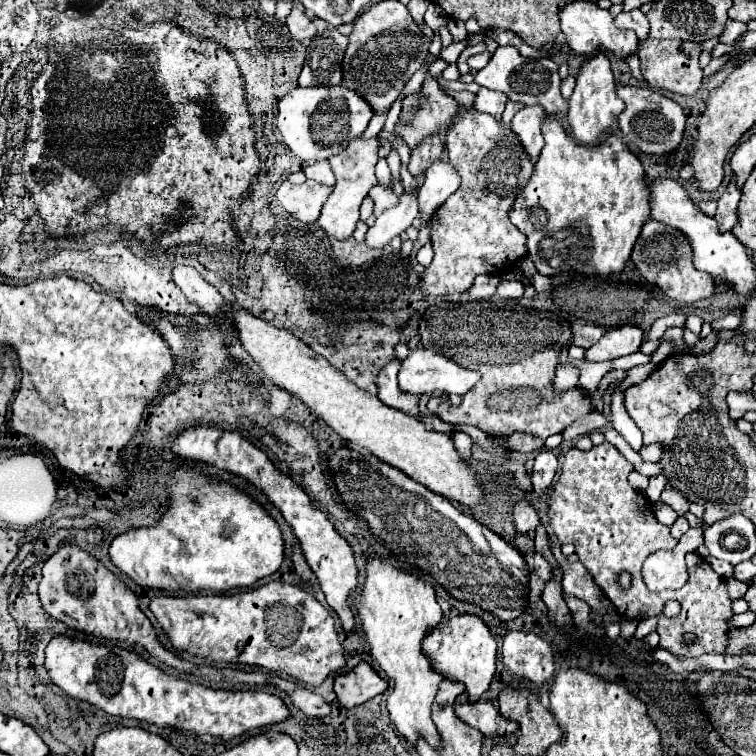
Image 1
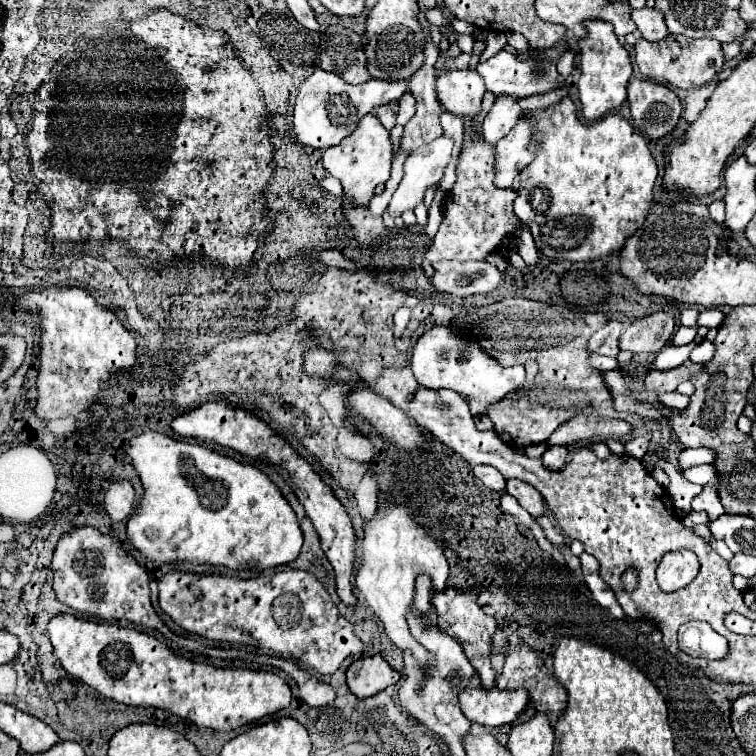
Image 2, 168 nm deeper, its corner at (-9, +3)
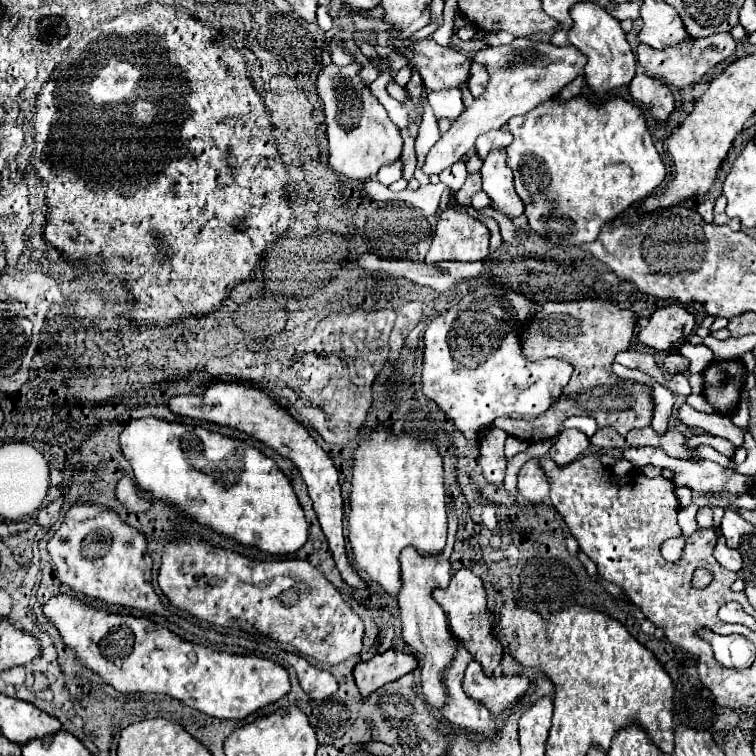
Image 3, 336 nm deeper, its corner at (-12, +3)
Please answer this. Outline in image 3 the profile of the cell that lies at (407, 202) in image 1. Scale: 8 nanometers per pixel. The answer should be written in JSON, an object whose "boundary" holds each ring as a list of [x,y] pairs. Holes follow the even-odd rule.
{"boundary":[[[506,31],[489,33],[487,40],[498,47],[490,45],[474,55],[472,61],[484,63],[490,71],[488,89],[478,99],[474,99],[474,103],[452,123],[448,133],[444,133],[440,141],[428,151],[420,167],[426,175],[440,175],[444,169],[448,169],[472,151],[478,135],[492,129],[500,129],[508,123],[510,117],[524,115],[532,111],[538,103],[552,99],[564,85],[574,81],[584,71],[586,57],[576,47],[556,47],[552,43],[544,43],[530,37],[514,38]]]}

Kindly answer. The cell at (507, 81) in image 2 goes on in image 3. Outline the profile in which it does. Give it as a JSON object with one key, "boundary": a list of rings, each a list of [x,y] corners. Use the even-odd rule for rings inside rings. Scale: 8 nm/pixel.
{"boundary":[[[474,63],[474,65],[472,65],[472,77],[470,77],[470,81],[468,81],[470,93],[472,93],[474,97],[480,97],[480,93],[486,91],[488,79],[490,79],[490,77],[488,77],[486,67],[480,65],[480,63]]]}

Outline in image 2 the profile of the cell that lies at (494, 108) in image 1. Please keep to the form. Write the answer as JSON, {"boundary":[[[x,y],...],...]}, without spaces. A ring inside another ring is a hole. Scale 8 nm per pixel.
{"boundary":[[[497,97],[495,105],[487,113],[483,121],[483,139],[487,143],[497,143],[501,137],[505,137],[521,119],[521,107],[511,97]]]}

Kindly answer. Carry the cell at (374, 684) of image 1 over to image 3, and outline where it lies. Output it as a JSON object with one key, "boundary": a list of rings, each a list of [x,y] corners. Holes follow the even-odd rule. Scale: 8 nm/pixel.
{"boundary":[[[388,649],[386,653],[374,655],[370,661],[362,661],[354,667],[354,679],[362,693],[362,697],[368,697],[382,685],[400,679],[402,675],[414,671],[418,661],[412,655],[404,655],[400,651]]]}

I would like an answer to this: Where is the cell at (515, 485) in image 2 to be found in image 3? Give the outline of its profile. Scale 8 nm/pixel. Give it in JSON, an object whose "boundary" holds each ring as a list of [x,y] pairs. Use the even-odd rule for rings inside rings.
{"boundary":[[[536,459],[524,463],[518,473],[518,491],[530,503],[542,503],[548,499],[548,481]]]}

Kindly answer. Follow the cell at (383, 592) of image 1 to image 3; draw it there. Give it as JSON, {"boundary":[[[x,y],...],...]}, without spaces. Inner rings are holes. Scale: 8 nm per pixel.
{"boundary":[[[378,427],[366,443],[356,449],[352,493],[350,493],[350,515],[348,515],[348,541],[354,553],[356,571],[364,571],[370,581],[376,581],[384,593],[398,597],[402,589],[400,577],[400,553],[404,547],[414,547],[420,555],[440,555],[446,545],[448,517],[446,517],[446,493],[442,477],[442,459],[432,443],[420,443],[408,435],[398,439],[390,437],[386,427]]]}

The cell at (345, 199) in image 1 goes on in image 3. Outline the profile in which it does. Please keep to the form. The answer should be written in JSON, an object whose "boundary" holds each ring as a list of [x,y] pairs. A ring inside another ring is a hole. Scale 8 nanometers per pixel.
{"boundary":[[[328,65],[318,75],[318,95],[324,101],[324,113],[328,123],[328,165],[346,179],[366,181],[376,177],[382,165],[392,165],[400,159],[402,137],[398,127],[390,121],[386,109],[376,101],[370,89],[360,85],[356,77],[356,65],[336,67]],[[350,113],[358,113],[358,121],[350,121]]]}

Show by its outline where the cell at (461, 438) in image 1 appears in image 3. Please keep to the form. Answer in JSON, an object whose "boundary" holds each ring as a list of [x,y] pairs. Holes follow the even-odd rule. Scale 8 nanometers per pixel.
{"boundary":[[[494,425],[486,427],[480,439],[480,465],[486,481],[502,483],[506,475],[506,457],[504,457],[504,441],[506,433]]]}

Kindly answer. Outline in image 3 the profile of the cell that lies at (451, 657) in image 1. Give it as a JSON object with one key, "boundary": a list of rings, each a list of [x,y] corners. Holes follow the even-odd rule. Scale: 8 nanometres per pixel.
{"boundary":[[[460,569],[456,575],[452,575],[448,589],[434,591],[434,599],[444,609],[452,635],[456,639],[460,639],[460,645],[464,649],[468,649],[468,653],[482,665],[484,673],[492,675],[494,669],[500,665],[502,645],[494,637],[492,621],[490,621],[488,609],[486,609],[486,589],[484,589],[480,577],[476,577],[470,569]]]}

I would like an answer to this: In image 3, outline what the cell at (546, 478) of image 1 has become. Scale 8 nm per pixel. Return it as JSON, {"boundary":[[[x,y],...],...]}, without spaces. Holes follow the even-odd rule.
{"boundary":[[[566,429],[560,433],[558,441],[550,447],[550,459],[556,463],[556,465],[568,465],[572,463],[576,457],[580,457],[586,447],[590,445],[588,437],[582,433],[582,431],[576,431],[576,429]]]}

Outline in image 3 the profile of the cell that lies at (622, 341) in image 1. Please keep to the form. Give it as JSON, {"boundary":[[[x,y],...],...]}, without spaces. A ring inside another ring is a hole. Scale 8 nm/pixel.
{"boundary":[[[666,305],[648,317],[648,325],[640,329],[638,343],[654,351],[670,351],[680,347],[694,327],[694,315],[682,305]]]}

